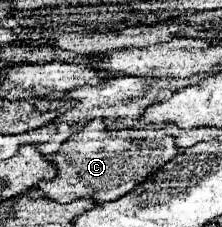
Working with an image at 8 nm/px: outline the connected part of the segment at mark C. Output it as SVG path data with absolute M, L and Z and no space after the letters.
M82 130L80 134L72 136L70 142L66 142L66 146L62 144L62 148L50 156L50 160L56 164L58 174L54 180L50 182L40 182L38 188L52 200L56 202L72 202L76 198L92 198L98 202L110 202L110 200L118 200L124 194L128 194L130 190L134 190L142 180L146 180L146 176L152 176L154 172L158 172L158 168L162 168L162 164L166 164L168 160L172 160L174 156L178 156L178 152L182 152L182 148L176 146L176 140L172 136L164 136L162 140L122 140L122 138L96 138L94 132L90 130Z

